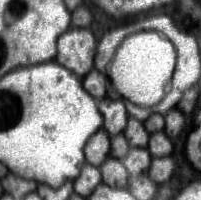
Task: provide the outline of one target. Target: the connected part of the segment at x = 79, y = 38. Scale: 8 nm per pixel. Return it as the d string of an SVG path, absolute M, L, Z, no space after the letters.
M73 27L67 33L63 33L57 41L59 53L55 59L63 63L63 67L75 71L79 77L85 77L91 71L91 57L95 59L95 47L97 41L91 37L89 29Z

